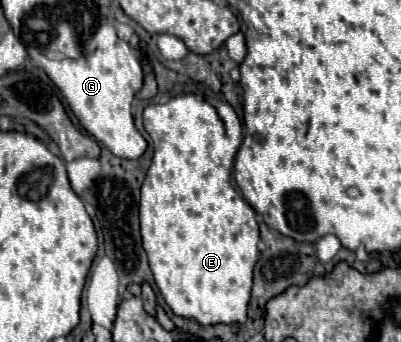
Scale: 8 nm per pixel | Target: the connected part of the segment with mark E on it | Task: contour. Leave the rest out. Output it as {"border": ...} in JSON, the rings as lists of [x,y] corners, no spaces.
{"border":[[[193,93],[187,95],[179,95],[169,99],[163,105],[147,105],[143,111],[143,125],[145,131],[151,135],[153,139],[153,163],[147,171],[147,177],[143,181],[141,187],[141,205],[139,205],[139,219],[141,219],[141,237],[143,237],[143,249],[147,251],[149,257],[149,265],[155,277],[155,283],[159,287],[159,293],[163,295],[165,303],[171,307],[171,311],[175,315],[181,317],[189,317],[199,321],[201,325],[215,325],[215,323],[245,323],[247,319],[247,307],[249,307],[249,299],[251,299],[251,285],[253,285],[253,269],[255,263],[259,259],[259,223],[255,217],[255,209],[243,199],[243,195],[233,187],[231,183],[231,169],[233,169],[233,161],[235,161],[235,153],[243,141],[243,127],[241,121],[237,117],[237,113],[233,111],[233,107],[229,103],[223,101],[223,119],[221,119],[221,107],[217,109],[213,103],[207,101]]]}

